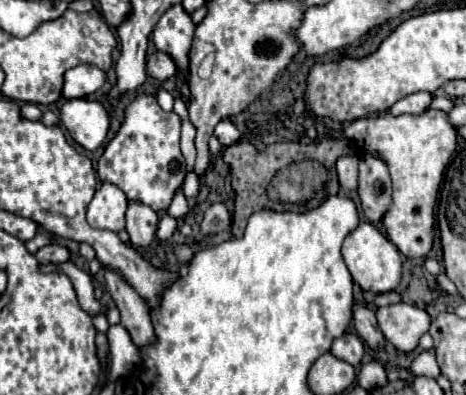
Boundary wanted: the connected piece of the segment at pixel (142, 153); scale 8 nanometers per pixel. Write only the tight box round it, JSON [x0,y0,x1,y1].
[97,93,185,211]

